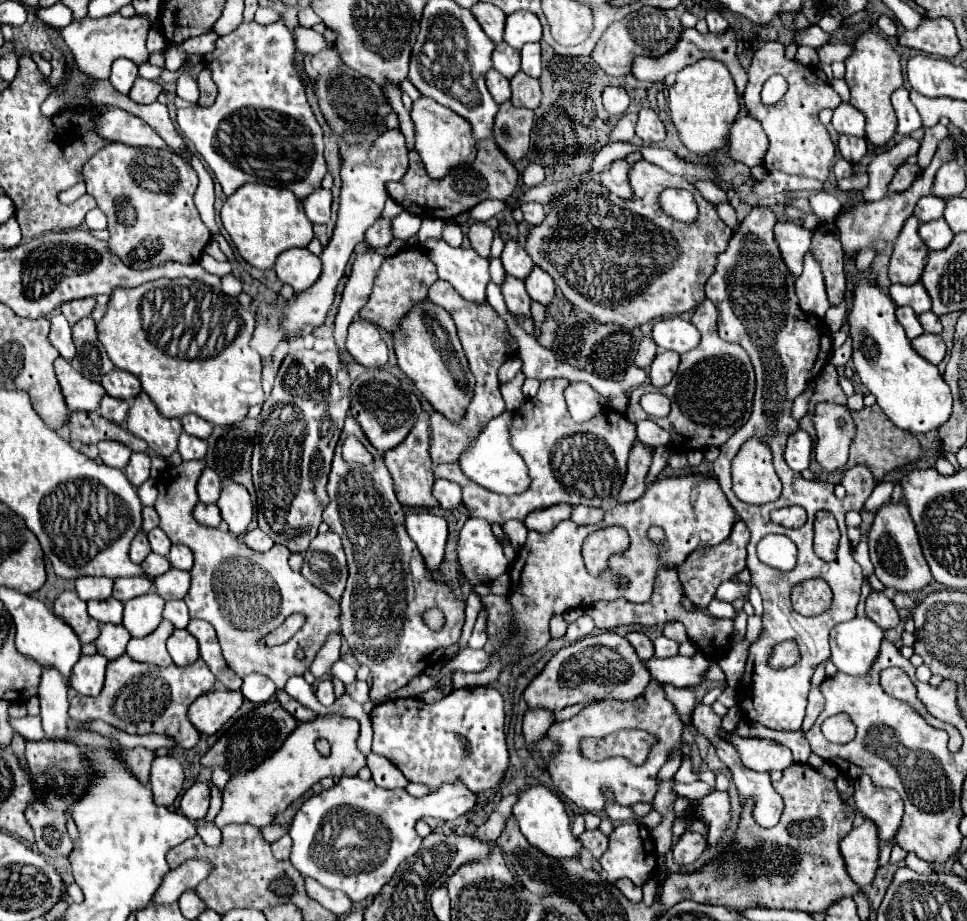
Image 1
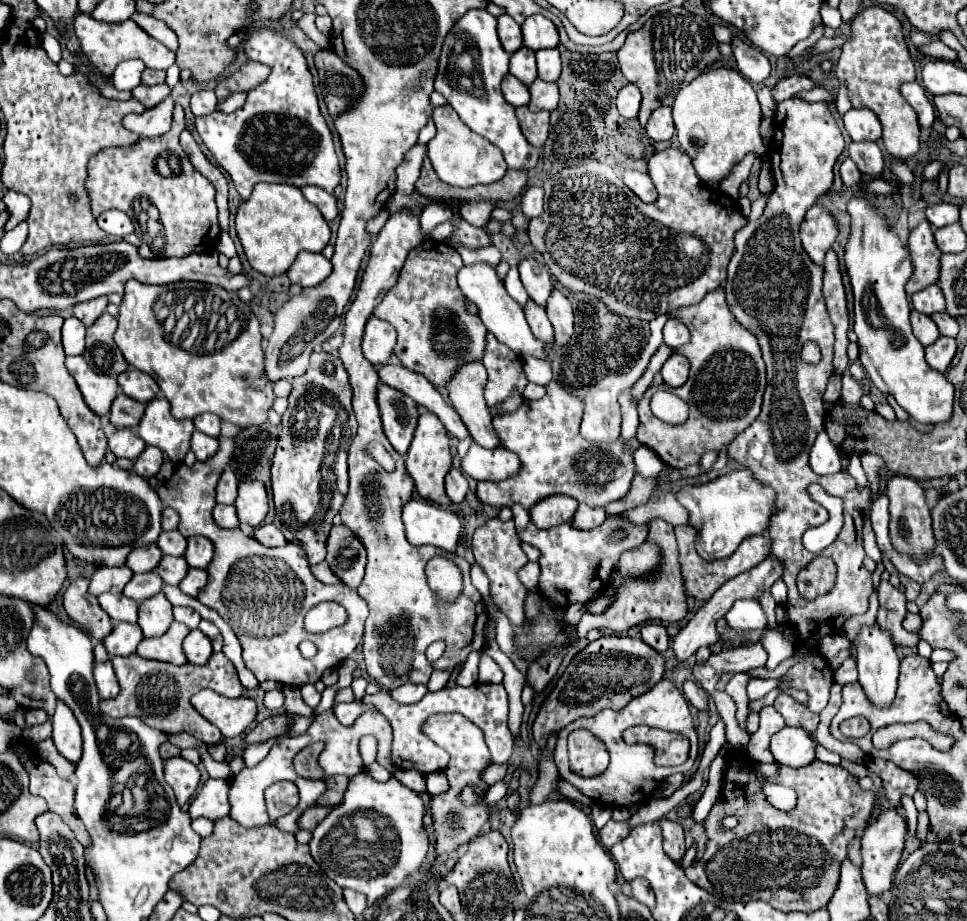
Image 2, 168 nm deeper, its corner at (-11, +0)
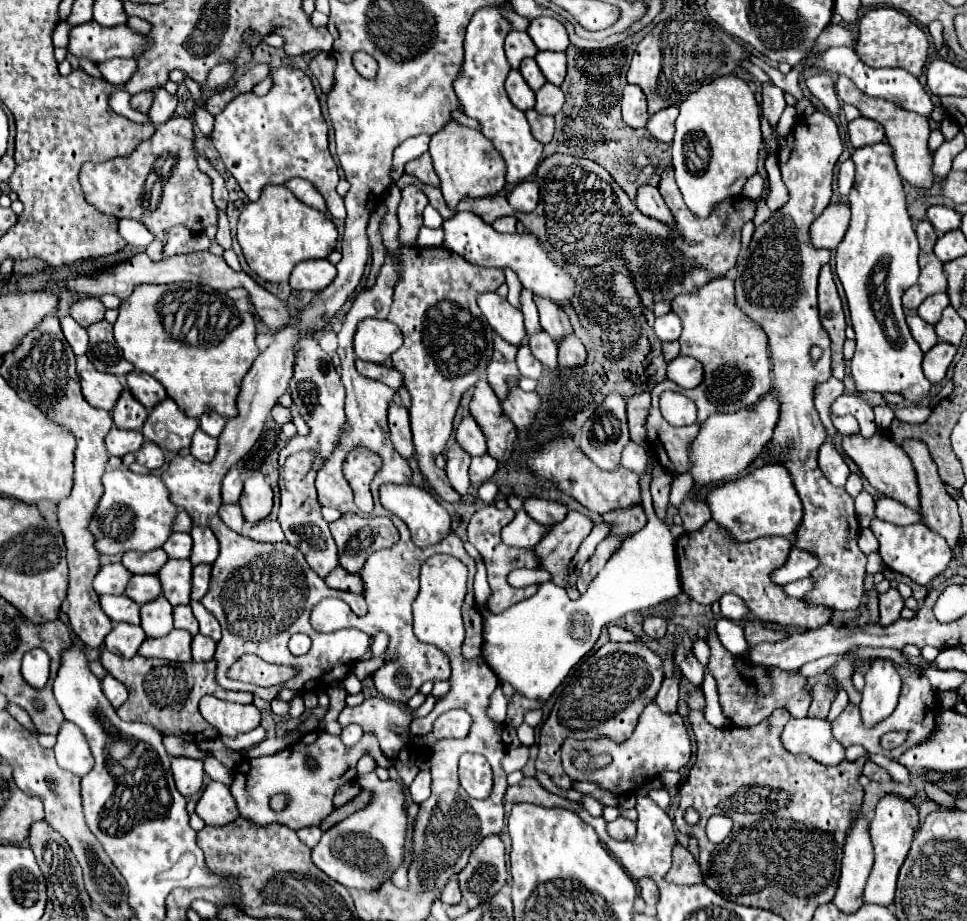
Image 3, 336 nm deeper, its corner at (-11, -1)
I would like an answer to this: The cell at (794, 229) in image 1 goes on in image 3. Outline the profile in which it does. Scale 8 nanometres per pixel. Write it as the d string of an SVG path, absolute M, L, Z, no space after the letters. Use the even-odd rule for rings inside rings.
M832 203L824 209L824 213L812 223L812 243L816 247L836 249L842 237L846 235L850 223L850 205L848 203Z

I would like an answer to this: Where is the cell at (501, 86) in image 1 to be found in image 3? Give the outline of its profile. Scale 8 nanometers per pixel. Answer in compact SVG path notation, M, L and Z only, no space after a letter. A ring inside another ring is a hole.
M510 71L508 79L506 79L506 93L510 97L510 101L520 109L520 111L528 111L534 107L534 91L528 87L528 83L524 81L524 77L520 75L520 71Z

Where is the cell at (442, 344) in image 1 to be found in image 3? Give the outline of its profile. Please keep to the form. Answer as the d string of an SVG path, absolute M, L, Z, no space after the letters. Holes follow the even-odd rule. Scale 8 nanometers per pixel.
M480 379L474 387L470 411L472 417L478 421L478 425L484 429L488 441L488 453L496 461L506 463L514 453L516 427L508 417L504 417L502 405L486 379Z

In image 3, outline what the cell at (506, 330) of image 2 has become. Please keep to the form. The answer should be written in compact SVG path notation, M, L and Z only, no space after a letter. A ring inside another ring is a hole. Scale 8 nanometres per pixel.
M482 293L478 297L478 305L482 313L486 315L492 329L508 343L520 345L520 341L526 337L522 313L514 309L504 297L498 297L496 293Z

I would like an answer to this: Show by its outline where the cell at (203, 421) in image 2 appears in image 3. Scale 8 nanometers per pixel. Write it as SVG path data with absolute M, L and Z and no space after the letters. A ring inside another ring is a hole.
M204 413L204 415L200 417L200 429L202 429L204 433L212 435L212 437L218 437L218 435L222 433L224 425L226 425L226 417L222 417L222 415L218 415L218 413Z

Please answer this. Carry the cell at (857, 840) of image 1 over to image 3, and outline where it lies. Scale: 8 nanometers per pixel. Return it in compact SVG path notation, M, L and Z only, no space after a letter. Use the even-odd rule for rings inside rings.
M888 793L884 795L874 811L874 817L870 821L870 837L874 843L874 867L868 877L866 889L864 889L864 903L876 903L876 905L890 905L894 901L894 891L896 891L896 879L898 871L910 851L910 843L914 837L914 831L920 827L920 817L918 817L918 807L912 805L908 799Z

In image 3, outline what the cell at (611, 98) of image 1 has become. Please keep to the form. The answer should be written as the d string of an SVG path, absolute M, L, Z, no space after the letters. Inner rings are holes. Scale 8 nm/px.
M626 85L624 87L622 117L624 117L624 123L628 123L634 129L646 127L648 107L646 107L646 97L638 85Z

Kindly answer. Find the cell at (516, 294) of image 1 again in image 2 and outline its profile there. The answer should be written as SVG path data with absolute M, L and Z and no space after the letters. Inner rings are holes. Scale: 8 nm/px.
M528 300L524 306L524 314L526 314L526 320L528 320L532 334L538 340L544 340L546 344L550 344L554 340L554 330L552 330L548 316L546 316L546 310L540 304L536 304L534 300Z

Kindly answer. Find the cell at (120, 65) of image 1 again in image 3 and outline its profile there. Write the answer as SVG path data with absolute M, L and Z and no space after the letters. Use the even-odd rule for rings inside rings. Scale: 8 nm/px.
M108 59L98 65L98 71L102 73L106 81L120 85L128 81L128 77L132 77L132 73L136 71L136 61L134 59Z

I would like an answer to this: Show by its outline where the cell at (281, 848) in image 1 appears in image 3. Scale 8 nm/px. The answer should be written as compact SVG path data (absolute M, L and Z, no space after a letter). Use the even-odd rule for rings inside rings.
M304 827L304 829L298 829L296 833L298 833L298 839L310 849L316 847L316 843L320 841L320 835L322 835L320 827Z

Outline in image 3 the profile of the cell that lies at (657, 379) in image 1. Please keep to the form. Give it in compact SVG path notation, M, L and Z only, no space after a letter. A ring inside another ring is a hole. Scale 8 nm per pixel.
M678 355L674 361L668 363L668 379L684 389L692 389L704 381L704 367L694 357Z

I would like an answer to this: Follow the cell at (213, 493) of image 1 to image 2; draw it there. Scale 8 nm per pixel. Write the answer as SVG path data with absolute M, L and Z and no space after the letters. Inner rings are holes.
M226 468L218 480L218 486L216 486L216 502L218 504L234 504L236 488L238 488L236 476L230 468Z

